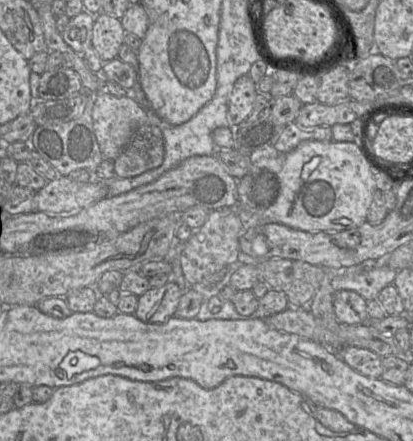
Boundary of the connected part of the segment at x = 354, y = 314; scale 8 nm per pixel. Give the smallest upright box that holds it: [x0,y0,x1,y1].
[333,290,369,324]

